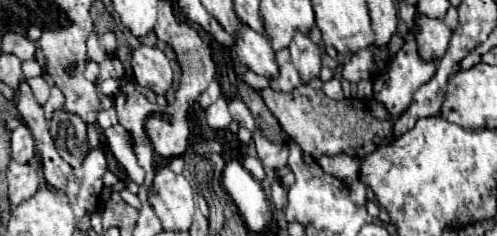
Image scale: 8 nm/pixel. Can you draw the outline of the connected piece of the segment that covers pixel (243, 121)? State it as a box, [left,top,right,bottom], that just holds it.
[228,96,256,130]

